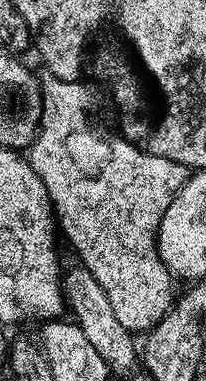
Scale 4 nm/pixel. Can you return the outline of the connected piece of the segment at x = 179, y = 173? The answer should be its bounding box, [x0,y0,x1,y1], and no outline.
[29,82,189,333]

